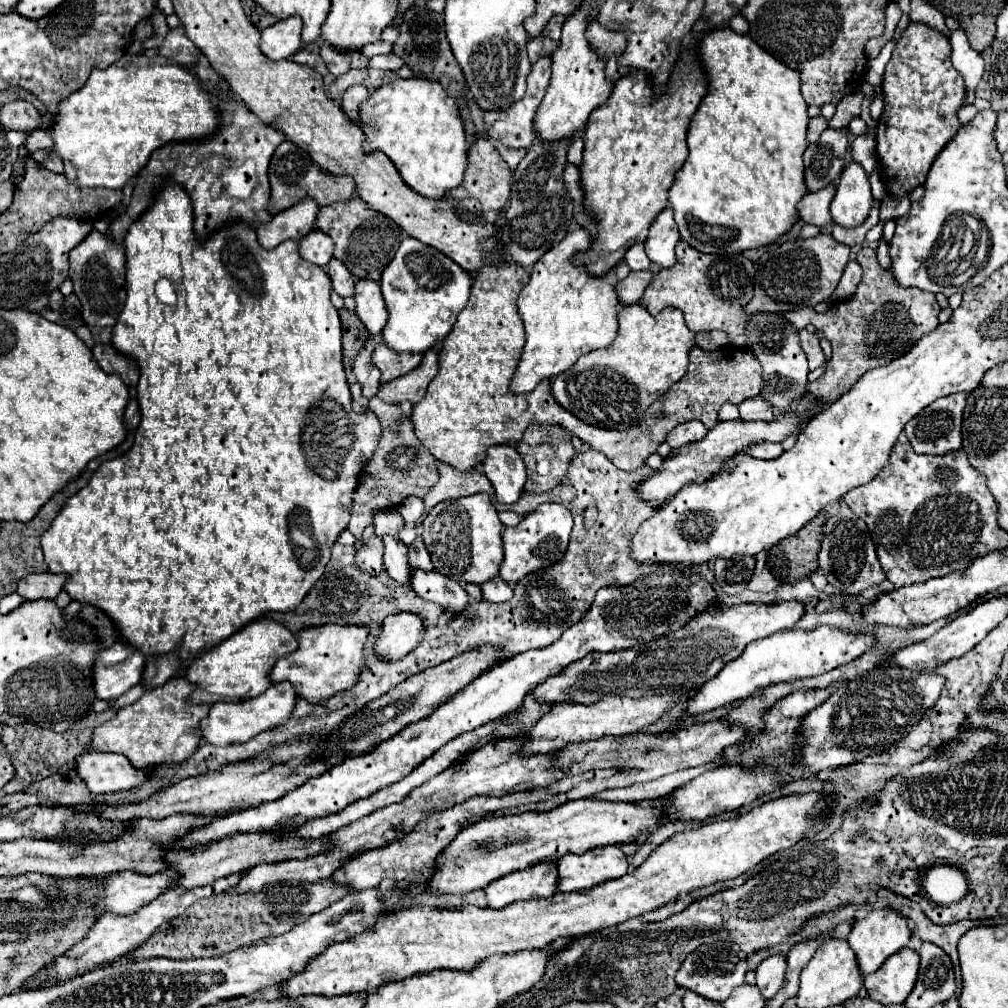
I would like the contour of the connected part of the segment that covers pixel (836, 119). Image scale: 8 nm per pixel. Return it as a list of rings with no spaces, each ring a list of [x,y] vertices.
[[[861,90],[859,92],[853,92],[851,96],[845,96],[839,104],[837,104],[837,112],[835,112],[835,116],[829,120],[829,128],[833,128],[833,130],[839,130],[839,128],[847,128],[847,124],[849,124],[849,120],[851,118],[855,118],[855,116],[859,116],[859,112],[861,112]]]

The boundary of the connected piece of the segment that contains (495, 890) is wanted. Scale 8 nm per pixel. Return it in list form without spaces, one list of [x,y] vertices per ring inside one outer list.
[[[539,862],[527,870],[511,872],[485,888],[487,908],[501,910],[517,900],[547,898],[557,892],[557,864]]]

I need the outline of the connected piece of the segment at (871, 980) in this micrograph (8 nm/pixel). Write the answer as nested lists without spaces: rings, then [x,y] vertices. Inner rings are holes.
[[[903,948],[881,970],[875,970],[865,978],[869,998],[881,1004],[903,1004],[915,988],[919,970],[919,954],[911,948]]]

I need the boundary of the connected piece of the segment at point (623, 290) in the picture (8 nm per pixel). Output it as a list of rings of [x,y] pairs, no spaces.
[[[651,266],[651,270],[645,272],[631,272],[625,280],[619,280],[615,284],[615,292],[619,296],[621,304],[635,304],[641,300],[645,286],[651,282],[653,274],[657,272],[655,266]]]

